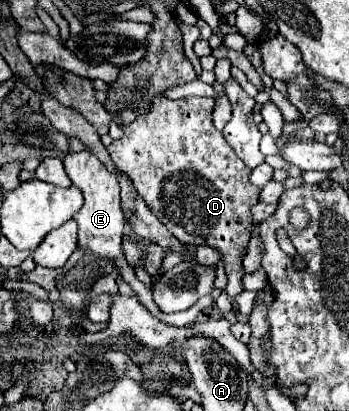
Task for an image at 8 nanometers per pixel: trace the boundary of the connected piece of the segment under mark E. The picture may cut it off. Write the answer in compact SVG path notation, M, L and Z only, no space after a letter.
M81 151L81 153L71 153L65 157L65 171L71 179L71 183L83 193L83 207L75 213L75 221L79 225L79 247L93 255L93 257L101 257L111 261L115 267L119 267L121 271L121 279L125 283L129 283L133 287L133 291L139 295L141 303L145 303L148 311L164 323L177 327L189 327L195 322L198 314L205 308L214 303L214 299L210 295L200 298L193 307L186 311L165 314L159 311L156 303L153 301L152 292L147 289L147 285L143 285L137 277L135 271L131 269L131 265L127 265L127 261L123 259L123 251L121 251L121 235L125 229L125 213L121 209L121 195L119 195L119 181L115 177L115 173L107 171L107 167L89 151Z

